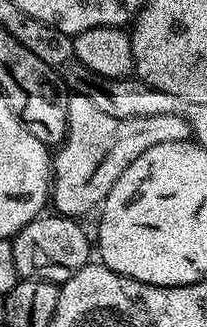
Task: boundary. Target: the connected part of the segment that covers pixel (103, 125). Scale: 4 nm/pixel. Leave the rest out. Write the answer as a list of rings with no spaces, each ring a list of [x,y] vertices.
[[[70,93],[65,140],[51,158],[51,206],[61,216],[82,216],[88,210],[96,211],[111,192],[115,180],[119,180],[147,148],[182,141],[186,134],[187,123],[180,113],[116,118],[107,116],[107,112],[99,112],[87,96]]]

